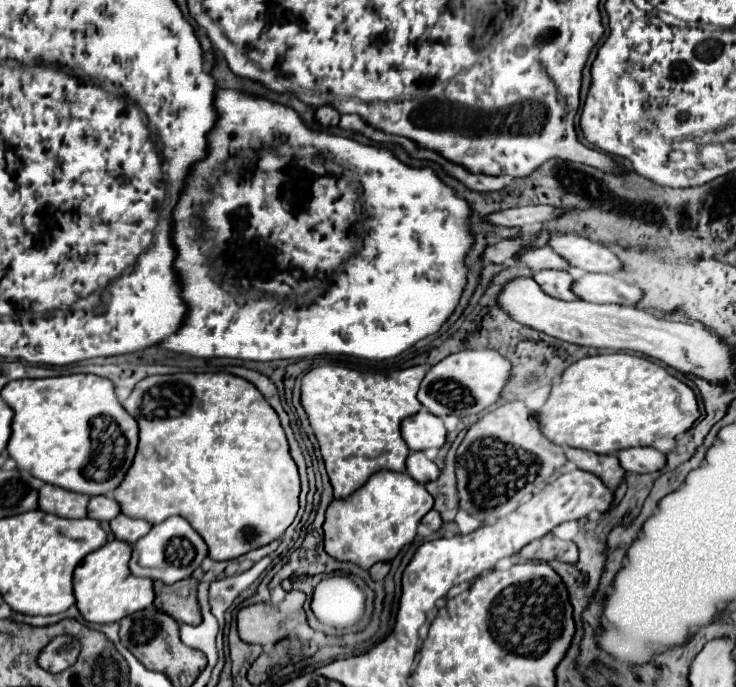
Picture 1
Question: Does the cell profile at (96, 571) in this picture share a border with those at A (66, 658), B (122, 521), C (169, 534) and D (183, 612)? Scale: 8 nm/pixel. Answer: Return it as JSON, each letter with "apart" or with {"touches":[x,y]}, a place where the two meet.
{"A":"apart","B":{"touches":[124,541]},"C":{"touches":[132,571]},"D":{"touches":[154,593]}}

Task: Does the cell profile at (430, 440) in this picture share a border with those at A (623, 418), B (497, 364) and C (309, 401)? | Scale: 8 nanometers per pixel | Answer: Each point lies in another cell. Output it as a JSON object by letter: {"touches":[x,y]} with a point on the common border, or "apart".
{"A":"apart","B":{"touches":[432,413]},"C":{"touches":[400,429]}}

